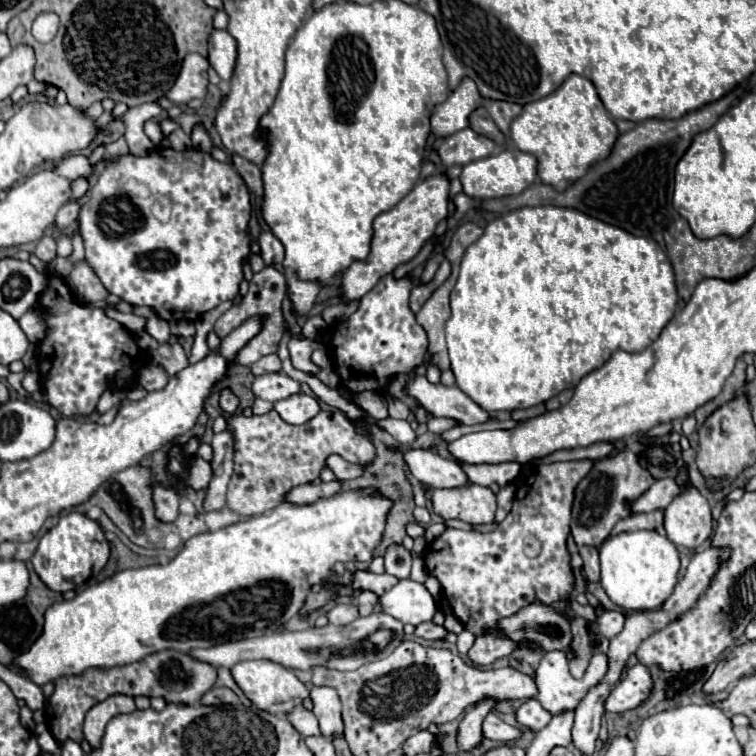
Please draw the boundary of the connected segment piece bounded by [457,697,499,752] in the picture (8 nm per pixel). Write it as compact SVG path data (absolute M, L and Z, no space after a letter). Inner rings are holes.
M485 697L481 701L477 701L467 715L463 717L461 725L458 727L457 742L459 751L473 750L483 739L482 723L487 713L491 713L495 709L499 701Z

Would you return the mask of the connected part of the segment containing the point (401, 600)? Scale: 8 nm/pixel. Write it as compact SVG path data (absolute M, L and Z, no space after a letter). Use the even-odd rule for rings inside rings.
M401 579L391 591L387 591L381 599L383 611L393 615L403 623L425 623L433 621L435 613L439 611L433 595L427 591L423 583L413 579Z

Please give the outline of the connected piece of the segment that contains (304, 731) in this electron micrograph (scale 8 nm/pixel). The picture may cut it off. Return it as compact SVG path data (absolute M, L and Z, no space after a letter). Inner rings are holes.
M303 705L295 707L295 711L291 711L291 713L287 715L287 719L291 721L291 725L293 725L303 737L319 735L319 721L317 721L317 717L313 715L313 711L307 711Z

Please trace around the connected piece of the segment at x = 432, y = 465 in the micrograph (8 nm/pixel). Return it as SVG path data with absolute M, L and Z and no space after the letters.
M399 447L389 449L401 451L403 461L409 465L413 477L421 483L431 485L433 489L461 487L469 483L467 475L453 459L445 459L429 449L399 449Z

